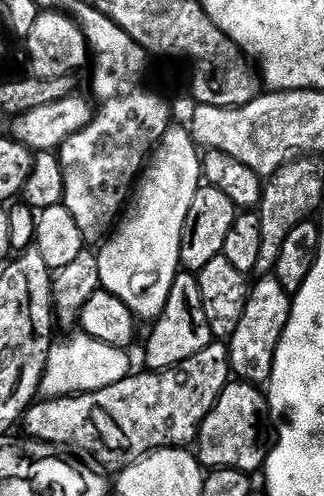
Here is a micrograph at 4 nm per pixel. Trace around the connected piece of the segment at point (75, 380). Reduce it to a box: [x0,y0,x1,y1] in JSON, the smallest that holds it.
[40,333,132,399]

